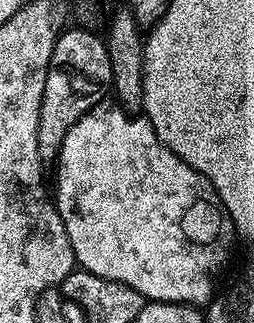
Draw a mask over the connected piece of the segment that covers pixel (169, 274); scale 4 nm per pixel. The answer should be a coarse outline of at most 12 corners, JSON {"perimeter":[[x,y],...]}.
{"perimeter":[[146,115],[54,158],[78,268],[203,307],[232,230]]}

